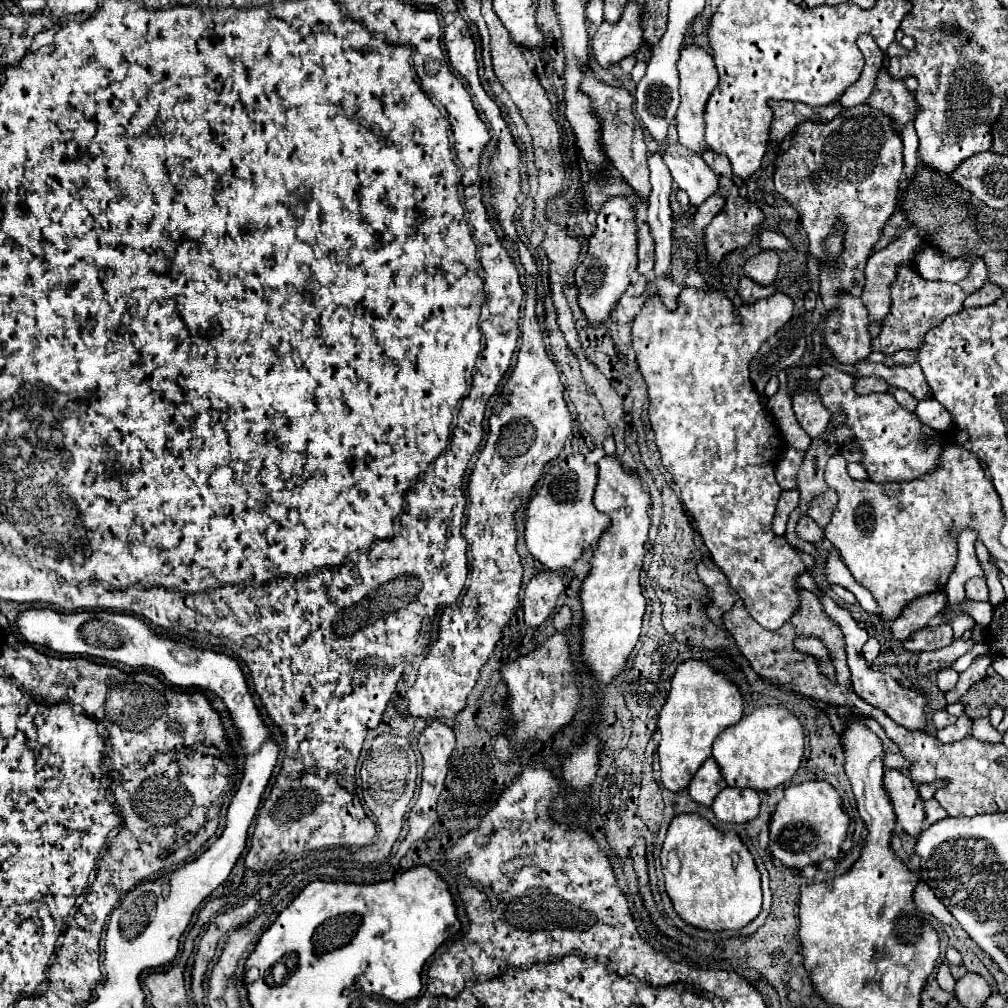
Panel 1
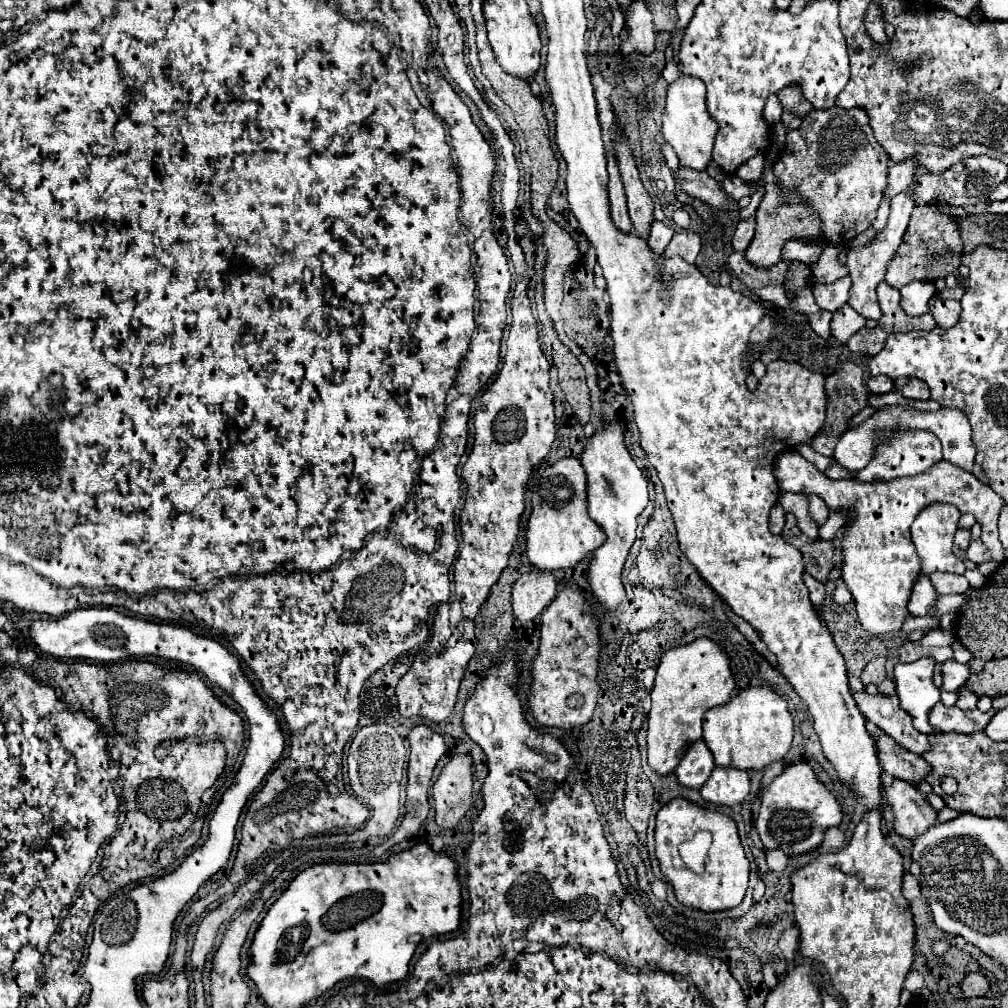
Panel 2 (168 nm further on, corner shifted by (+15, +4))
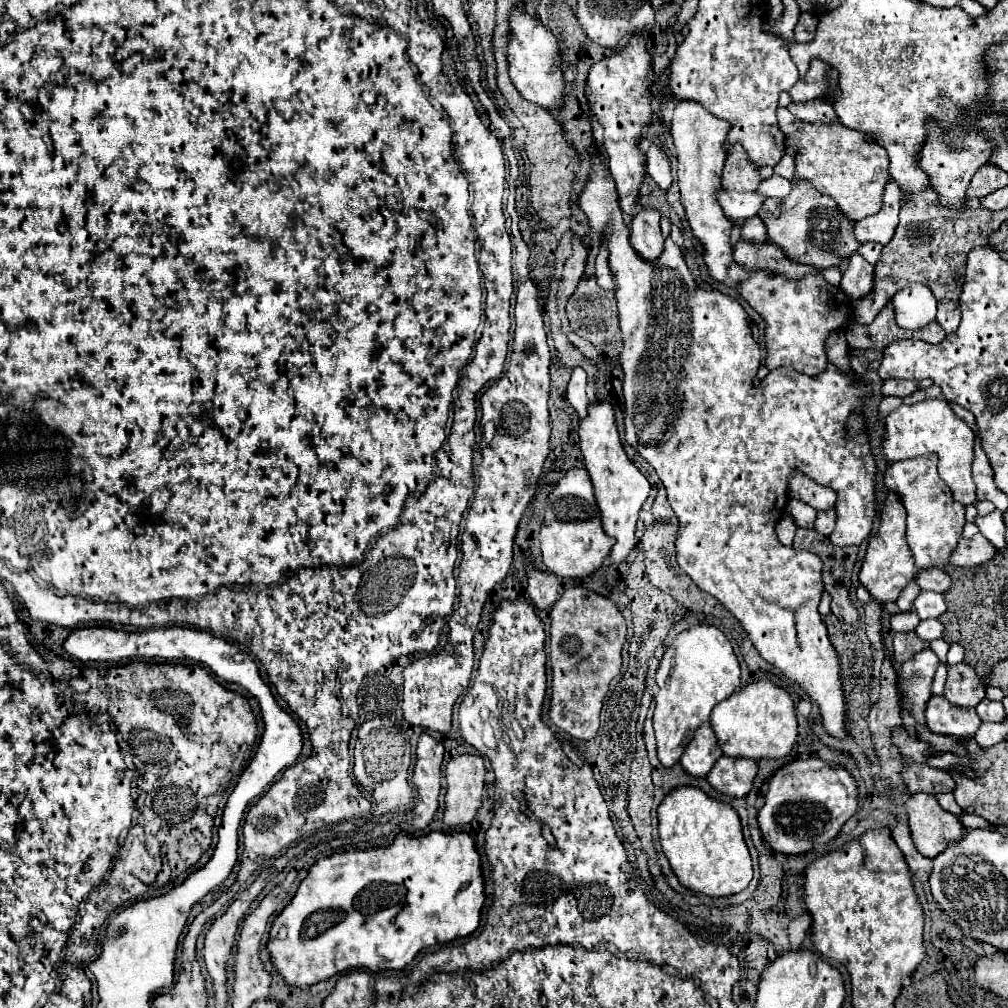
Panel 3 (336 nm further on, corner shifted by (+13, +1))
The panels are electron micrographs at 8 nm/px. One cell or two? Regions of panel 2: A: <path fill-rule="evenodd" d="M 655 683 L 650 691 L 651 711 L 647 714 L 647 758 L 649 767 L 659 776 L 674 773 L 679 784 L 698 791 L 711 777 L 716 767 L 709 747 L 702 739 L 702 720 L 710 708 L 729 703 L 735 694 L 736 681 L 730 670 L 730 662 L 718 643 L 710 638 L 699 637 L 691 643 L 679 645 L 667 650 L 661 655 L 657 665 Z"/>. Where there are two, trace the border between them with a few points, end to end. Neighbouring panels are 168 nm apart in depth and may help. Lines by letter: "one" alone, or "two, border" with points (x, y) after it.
A: two, border (701, 739), (693, 743), (684, 752), (684, 756), (674, 768), (674, 772)

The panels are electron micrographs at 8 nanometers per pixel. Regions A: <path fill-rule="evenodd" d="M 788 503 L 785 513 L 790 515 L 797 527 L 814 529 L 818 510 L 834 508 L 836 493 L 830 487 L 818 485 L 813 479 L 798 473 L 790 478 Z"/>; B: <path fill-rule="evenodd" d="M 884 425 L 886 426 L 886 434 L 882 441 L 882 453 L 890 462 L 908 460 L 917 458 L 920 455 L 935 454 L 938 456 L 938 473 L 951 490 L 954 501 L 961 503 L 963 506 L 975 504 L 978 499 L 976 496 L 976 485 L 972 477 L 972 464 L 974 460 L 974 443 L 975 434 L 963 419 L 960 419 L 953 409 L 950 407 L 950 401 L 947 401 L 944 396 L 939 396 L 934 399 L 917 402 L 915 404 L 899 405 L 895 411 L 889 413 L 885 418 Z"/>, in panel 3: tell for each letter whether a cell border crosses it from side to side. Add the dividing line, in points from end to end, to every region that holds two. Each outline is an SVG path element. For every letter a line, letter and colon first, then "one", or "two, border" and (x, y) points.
A: two, border (789, 497), (798, 498), (817, 510)
B: one

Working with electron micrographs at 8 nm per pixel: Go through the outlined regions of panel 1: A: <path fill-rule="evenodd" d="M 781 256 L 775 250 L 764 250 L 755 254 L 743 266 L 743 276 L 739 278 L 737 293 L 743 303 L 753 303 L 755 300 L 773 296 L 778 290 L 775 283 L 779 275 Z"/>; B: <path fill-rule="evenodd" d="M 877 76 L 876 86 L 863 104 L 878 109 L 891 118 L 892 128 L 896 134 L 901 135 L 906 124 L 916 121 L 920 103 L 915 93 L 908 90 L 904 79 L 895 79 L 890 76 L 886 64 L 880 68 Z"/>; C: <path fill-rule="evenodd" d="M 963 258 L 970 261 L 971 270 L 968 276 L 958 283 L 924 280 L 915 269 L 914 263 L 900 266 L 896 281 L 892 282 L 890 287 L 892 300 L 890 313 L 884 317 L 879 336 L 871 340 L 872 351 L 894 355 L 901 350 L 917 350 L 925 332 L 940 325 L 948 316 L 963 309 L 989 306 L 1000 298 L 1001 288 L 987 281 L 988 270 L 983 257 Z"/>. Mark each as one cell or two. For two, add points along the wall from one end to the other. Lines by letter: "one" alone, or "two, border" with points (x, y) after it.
A: two, border (743, 275), (762, 285), (774, 283)
B: one
C: two, border (987, 281), (962, 302), (963, 308)

